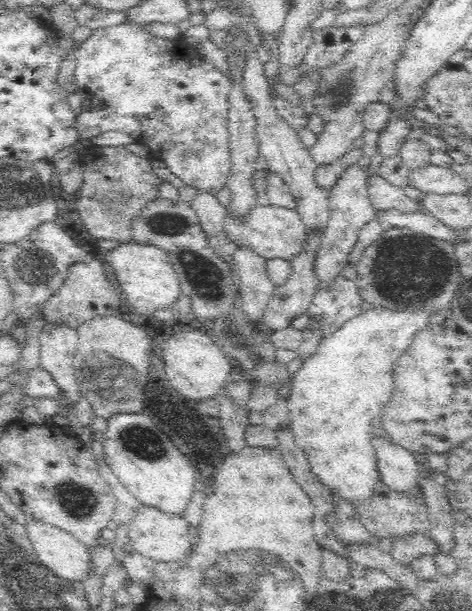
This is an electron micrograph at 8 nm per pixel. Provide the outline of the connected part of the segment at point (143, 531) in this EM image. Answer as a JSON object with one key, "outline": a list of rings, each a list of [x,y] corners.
{"outline":[[[142,505],[127,525],[128,541],[133,546],[133,550],[153,559],[155,562],[170,562],[181,559],[191,550],[190,548],[190,522],[182,514],[174,514],[160,510],[155,506]]]}

